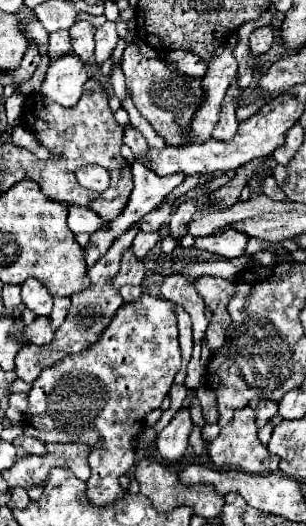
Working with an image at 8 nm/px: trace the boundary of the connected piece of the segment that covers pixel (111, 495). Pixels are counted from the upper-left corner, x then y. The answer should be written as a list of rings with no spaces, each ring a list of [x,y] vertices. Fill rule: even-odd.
[[[143,295],[139,301],[119,307],[111,323],[101,333],[99,343],[91,345],[89,351],[59,359],[55,365],[43,369],[39,379],[33,381],[27,407],[27,421],[33,427],[69,435],[79,435],[85,431],[101,433],[101,443],[93,445],[89,453],[91,477],[87,481],[87,501],[95,507],[107,507],[125,497],[125,489],[119,485],[119,477],[129,473],[129,469],[135,465],[135,435],[141,431],[145,415],[163,403],[173,385],[173,377],[181,369],[181,349],[177,337],[179,331],[173,303],[161,297]]]

